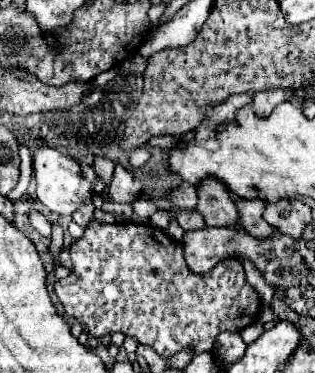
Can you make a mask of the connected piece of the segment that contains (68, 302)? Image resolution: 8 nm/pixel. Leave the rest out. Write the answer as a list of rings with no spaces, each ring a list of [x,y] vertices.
[[[92,219],[90,225],[84,227],[84,235],[70,245],[70,257],[74,263],[72,273],[70,277],[56,281],[54,293],[62,301],[64,313],[80,321],[94,337],[120,331],[126,337],[134,337],[138,343],[150,345],[164,357],[178,353],[186,345],[192,345],[194,353],[204,353],[212,349],[218,333],[240,331],[254,323],[260,313],[260,297],[248,285],[244,267],[238,259],[224,259],[224,263],[218,263],[210,273],[198,275],[188,269],[182,243],[152,225],[108,225]]]

